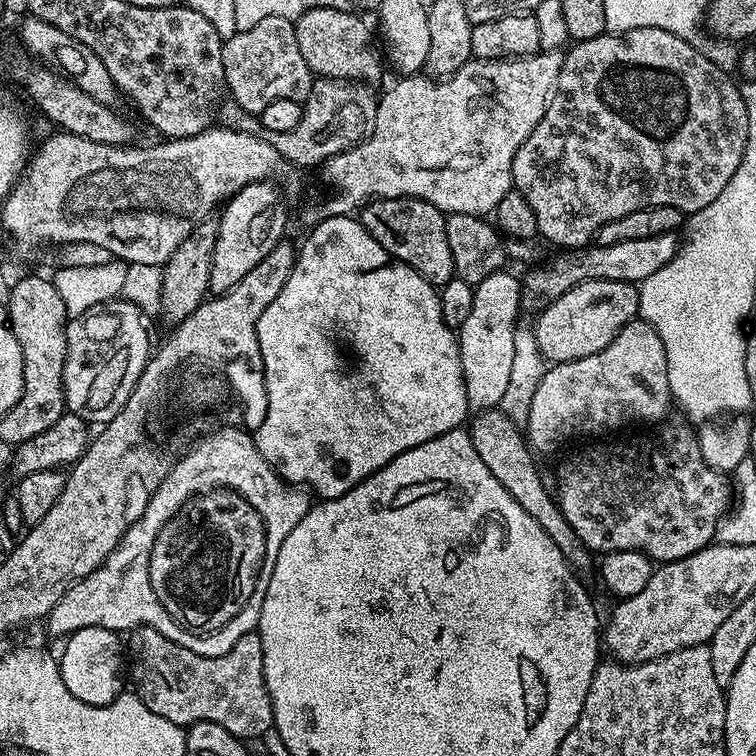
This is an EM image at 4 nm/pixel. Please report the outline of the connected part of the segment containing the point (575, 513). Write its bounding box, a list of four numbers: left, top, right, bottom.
[557,419,734,562]

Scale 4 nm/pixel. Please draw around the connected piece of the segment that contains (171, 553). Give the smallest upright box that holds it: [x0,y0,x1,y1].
[150,488,268,628]

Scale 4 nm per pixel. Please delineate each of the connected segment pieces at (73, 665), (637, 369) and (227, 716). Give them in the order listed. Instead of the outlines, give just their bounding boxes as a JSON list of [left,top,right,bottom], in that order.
[[58,627,124,705],[526,318,673,453],[126,628,274,742]]

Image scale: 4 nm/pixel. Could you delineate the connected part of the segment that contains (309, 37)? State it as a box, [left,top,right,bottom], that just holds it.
[294,9,382,82]

